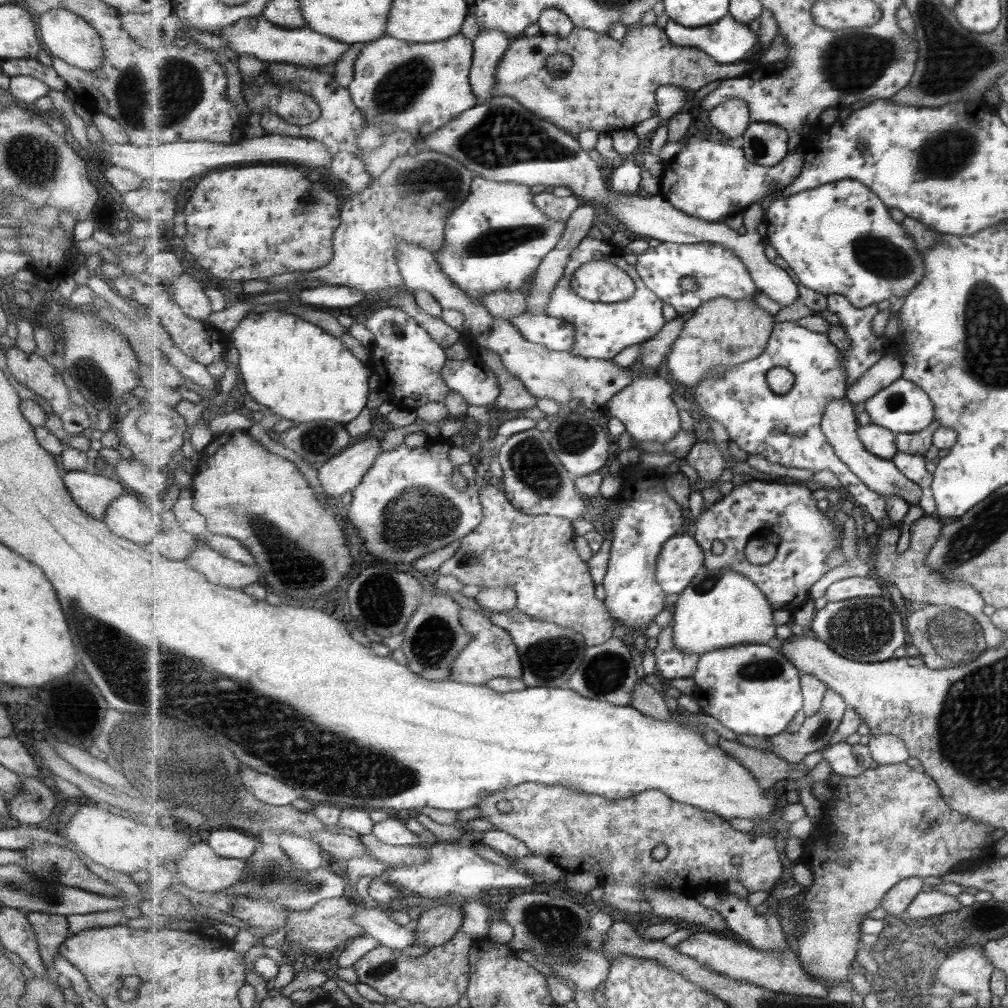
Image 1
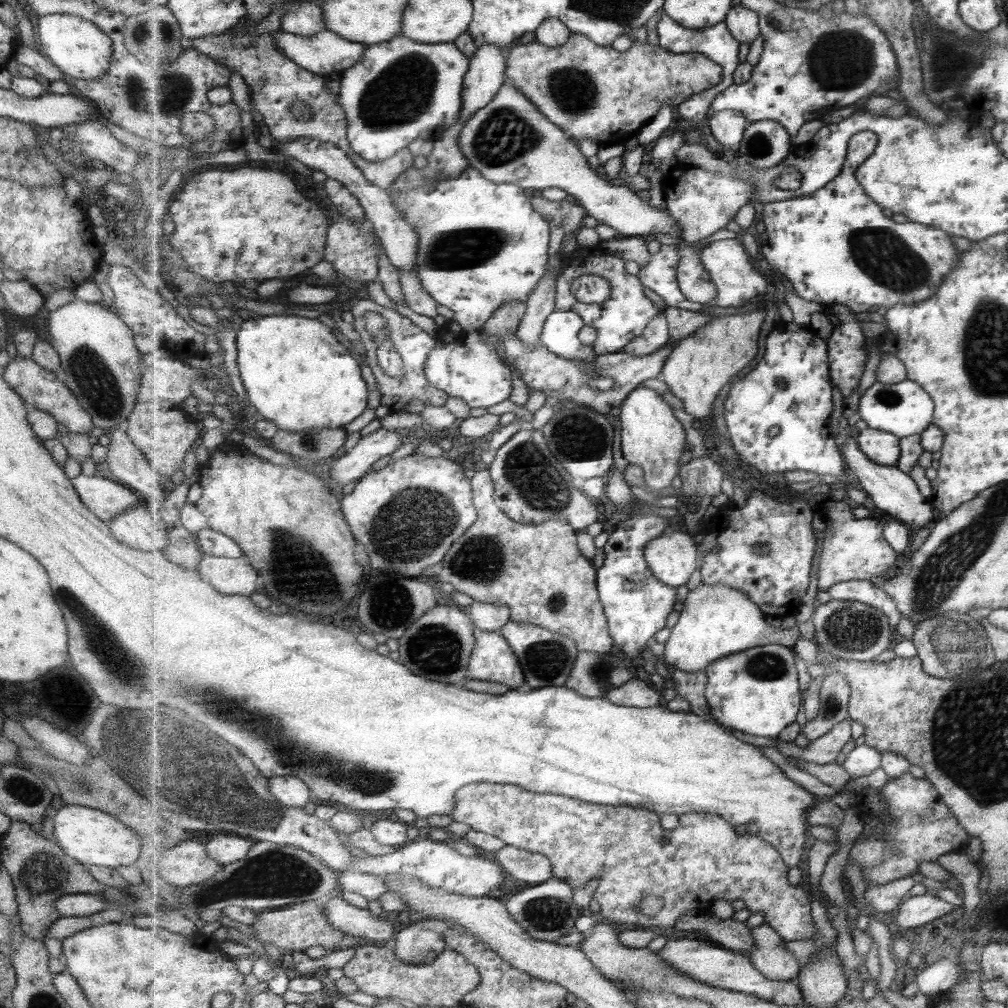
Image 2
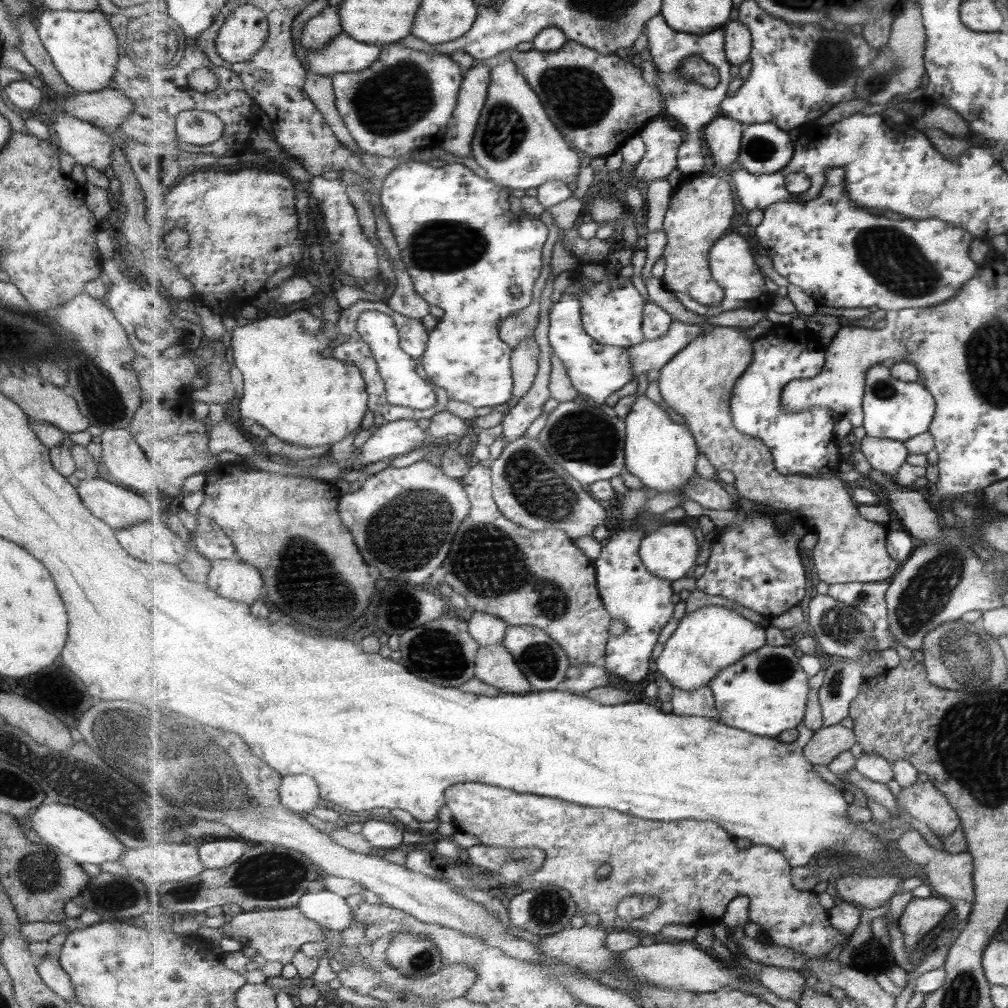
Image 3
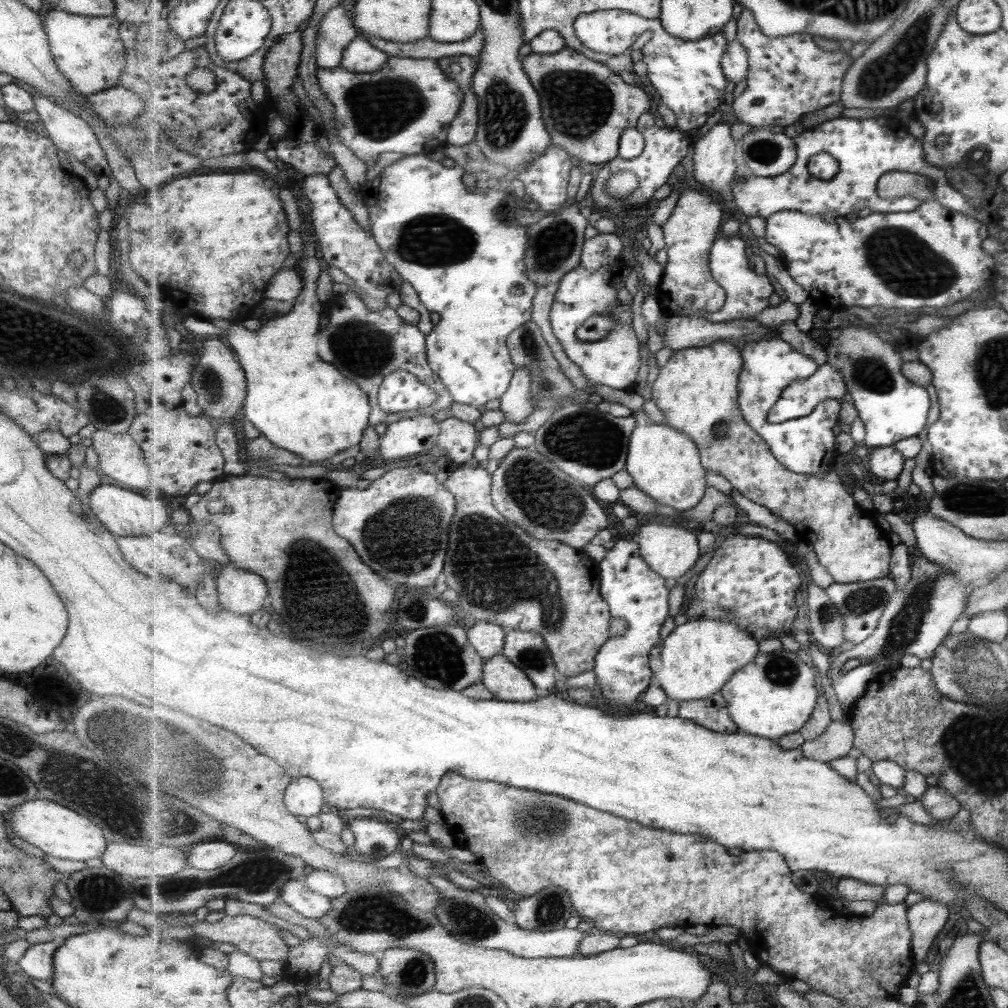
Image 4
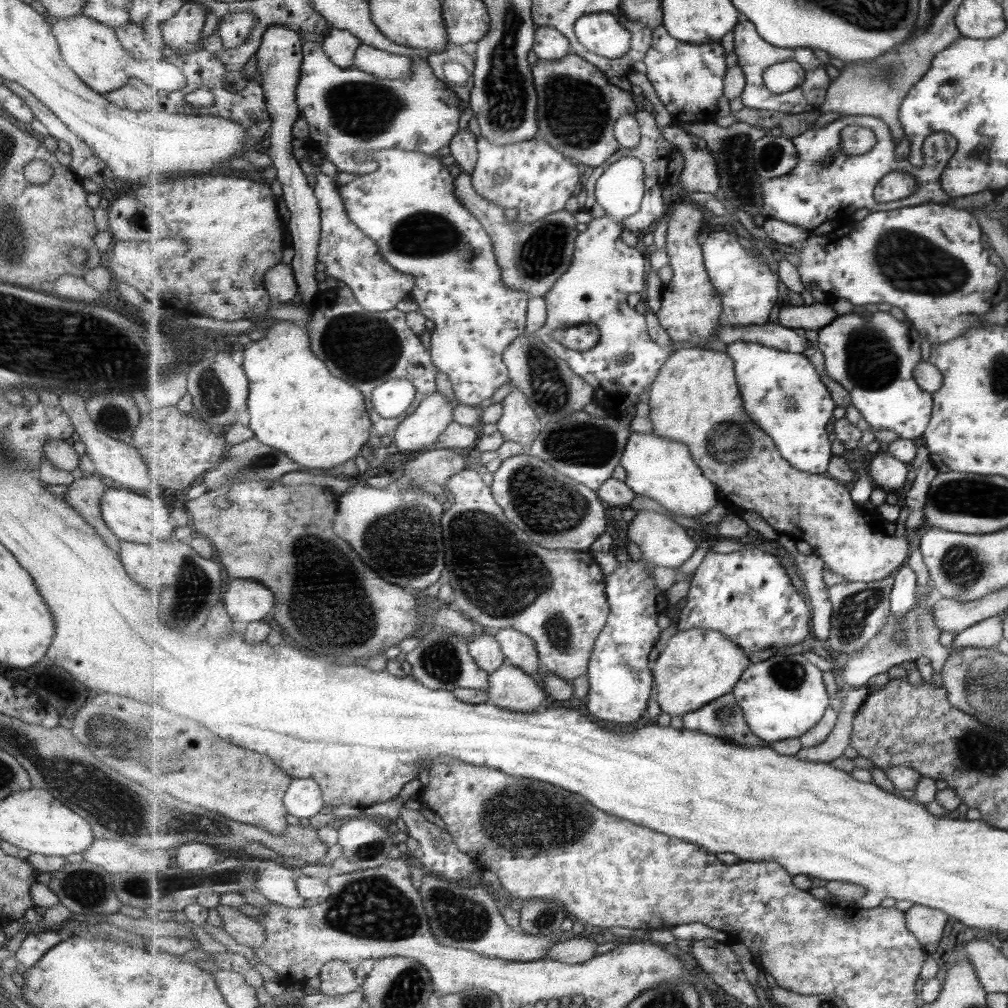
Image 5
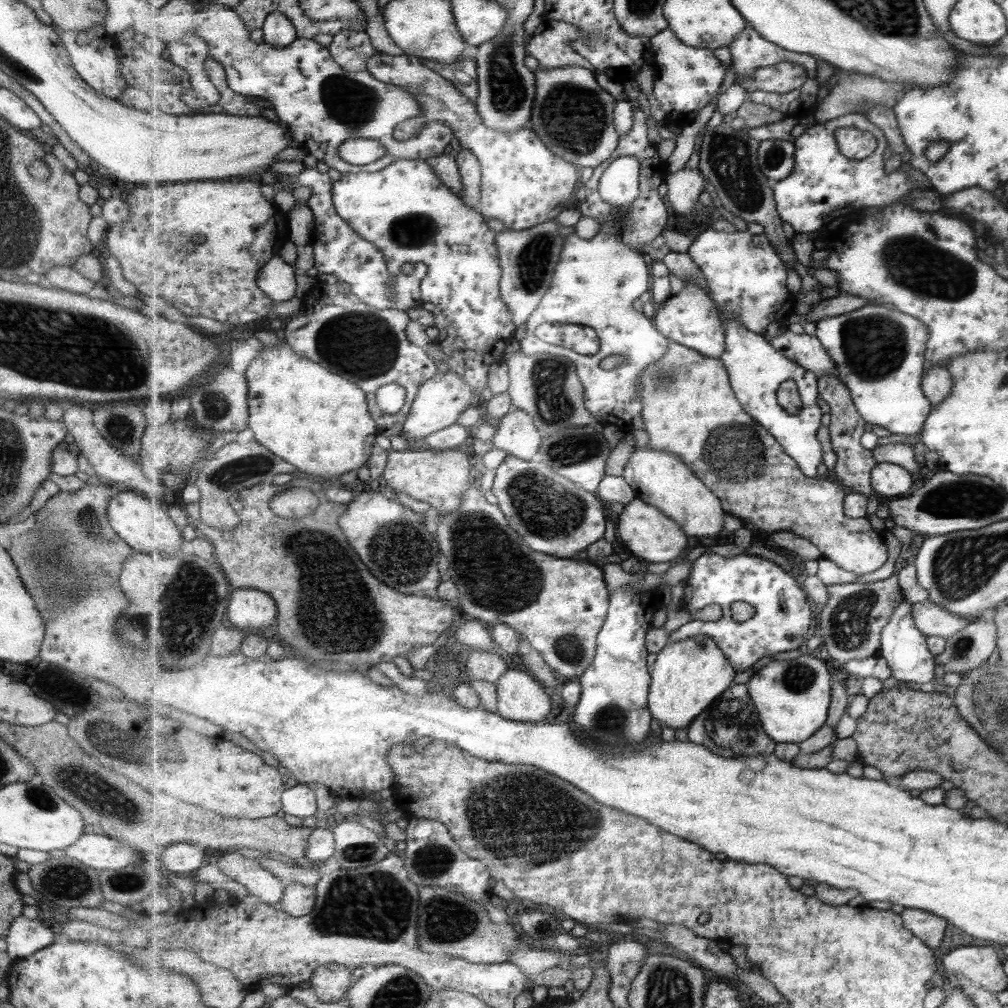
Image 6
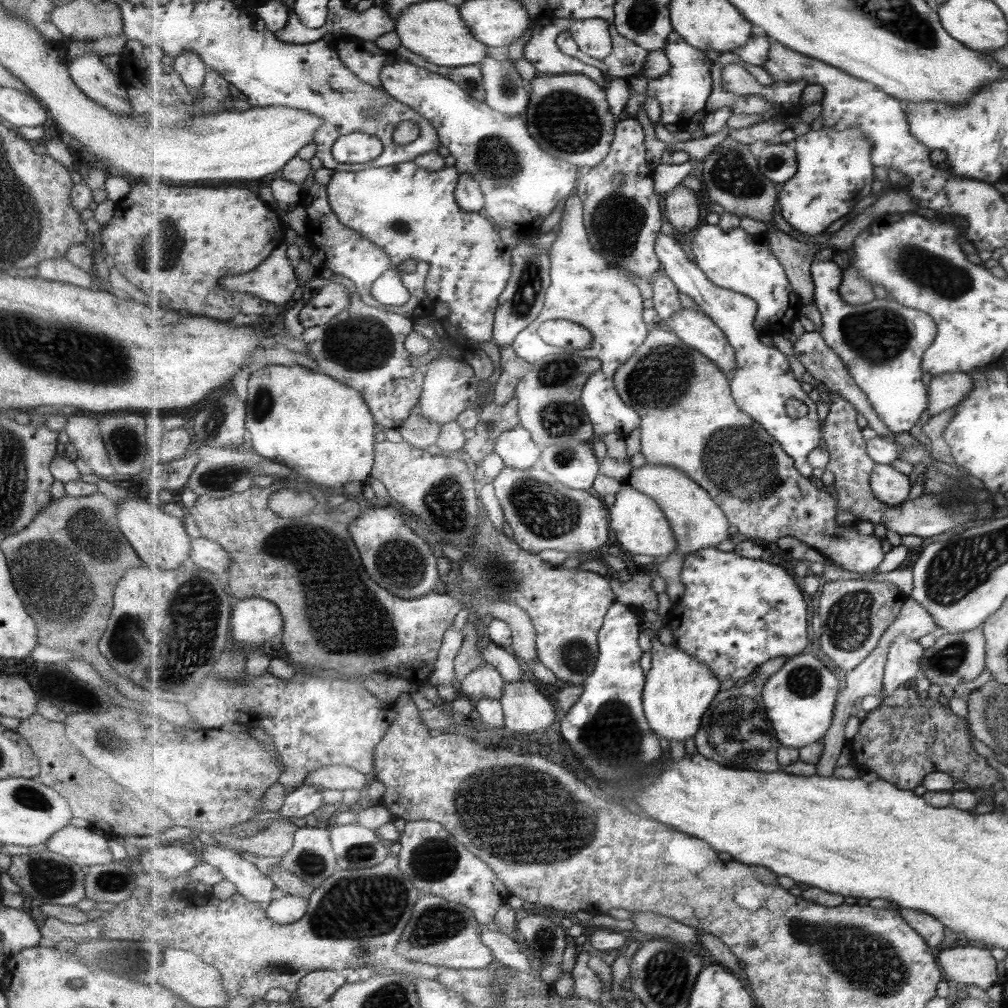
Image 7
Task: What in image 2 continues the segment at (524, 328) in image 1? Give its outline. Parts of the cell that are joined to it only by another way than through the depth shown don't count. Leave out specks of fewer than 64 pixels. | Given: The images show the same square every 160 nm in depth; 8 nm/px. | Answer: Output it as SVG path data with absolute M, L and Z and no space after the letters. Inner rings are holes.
M556 308L555 312L549 316L547 323L545 324L541 343L547 346L549 351L561 358L583 361L583 363L587 365L584 372L594 372L594 366L591 365L593 365L593 361L595 361L598 356L596 354L596 349L593 348L593 344L583 344L583 342L579 340L579 332L581 332L585 326L585 322L579 314L572 312L572 310L561 310Z

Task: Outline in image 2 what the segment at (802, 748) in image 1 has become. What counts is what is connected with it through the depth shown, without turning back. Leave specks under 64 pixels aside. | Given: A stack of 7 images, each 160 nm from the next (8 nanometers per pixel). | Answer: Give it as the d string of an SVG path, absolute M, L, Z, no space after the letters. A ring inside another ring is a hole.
M833 672L825 676L820 690L819 716L807 721L803 730L809 742L831 732L837 724L850 717L851 697L852 688L847 677Z

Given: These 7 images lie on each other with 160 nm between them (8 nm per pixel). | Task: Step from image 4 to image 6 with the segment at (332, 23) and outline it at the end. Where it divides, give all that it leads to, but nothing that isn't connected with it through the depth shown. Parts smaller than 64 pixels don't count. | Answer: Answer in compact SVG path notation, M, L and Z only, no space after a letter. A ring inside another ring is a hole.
M344 30L333 37L328 46L333 58L348 71L368 70L368 62L376 50L366 31Z

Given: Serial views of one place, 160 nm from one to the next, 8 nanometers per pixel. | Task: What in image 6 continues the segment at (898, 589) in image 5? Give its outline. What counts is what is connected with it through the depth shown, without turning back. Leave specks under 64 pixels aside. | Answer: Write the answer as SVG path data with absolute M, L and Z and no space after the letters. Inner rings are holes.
M906 594L902 605L895 611L891 622L883 629L882 647L880 656L888 660L888 665L892 668L893 678L900 682L916 682L917 684L929 684L935 680L935 655L929 652L927 638L915 626L915 621L911 611L913 603L908 601Z

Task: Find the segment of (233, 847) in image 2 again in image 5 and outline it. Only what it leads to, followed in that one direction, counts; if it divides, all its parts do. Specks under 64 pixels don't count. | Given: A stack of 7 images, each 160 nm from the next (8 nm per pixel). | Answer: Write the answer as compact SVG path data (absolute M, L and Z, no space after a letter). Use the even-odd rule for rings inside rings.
M189 843L174 851L174 862L189 872L205 870L219 860L219 850L211 845Z

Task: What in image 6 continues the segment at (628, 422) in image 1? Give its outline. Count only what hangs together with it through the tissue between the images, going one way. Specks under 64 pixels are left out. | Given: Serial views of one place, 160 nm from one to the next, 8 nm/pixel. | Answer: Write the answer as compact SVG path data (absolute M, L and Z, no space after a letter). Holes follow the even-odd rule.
M649 444L644 448L636 447L624 477L635 490L637 497L672 517L688 536L713 538L723 532L726 512L720 497L685 464L685 461L672 452L659 452L650 448Z

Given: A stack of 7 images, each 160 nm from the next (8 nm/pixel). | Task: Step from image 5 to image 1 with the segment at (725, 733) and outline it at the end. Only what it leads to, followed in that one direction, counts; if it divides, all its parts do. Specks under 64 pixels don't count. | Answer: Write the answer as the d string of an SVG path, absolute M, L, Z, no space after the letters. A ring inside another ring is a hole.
M674 620L671 626L663 628L656 637L657 646L653 650L657 657L660 674L670 680L675 678L692 678L698 671L700 656L685 654L674 641Z

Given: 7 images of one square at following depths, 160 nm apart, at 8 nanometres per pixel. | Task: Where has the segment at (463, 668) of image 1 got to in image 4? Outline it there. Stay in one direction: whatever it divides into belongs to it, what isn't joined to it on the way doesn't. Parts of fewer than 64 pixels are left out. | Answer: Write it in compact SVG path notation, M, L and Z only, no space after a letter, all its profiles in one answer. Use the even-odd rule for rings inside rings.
M503 654L487 659L482 683L497 700L521 702L539 698L537 686L528 673Z

